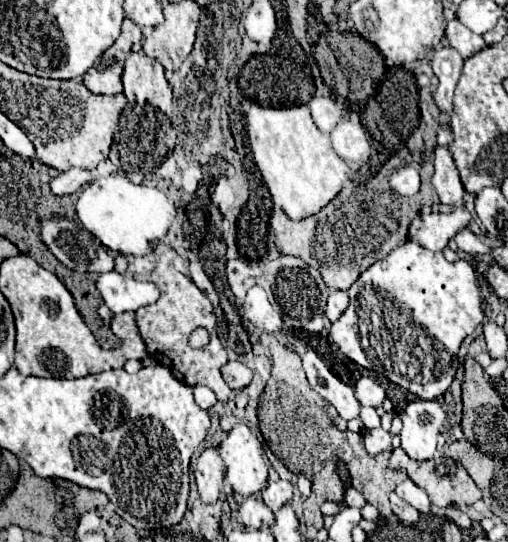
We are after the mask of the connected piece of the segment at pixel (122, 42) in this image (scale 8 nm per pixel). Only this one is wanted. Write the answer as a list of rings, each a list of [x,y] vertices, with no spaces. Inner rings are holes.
[[[125,18],[121,33],[114,46],[110,46],[102,58],[84,74],[84,86],[92,94],[120,94],[122,92],[122,66],[132,52],[134,41],[142,41],[142,31],[132,20]]]

